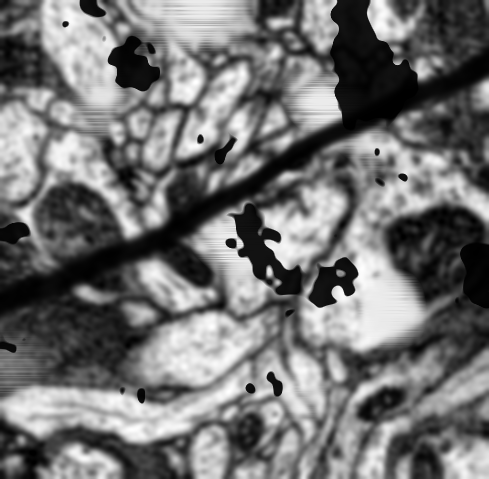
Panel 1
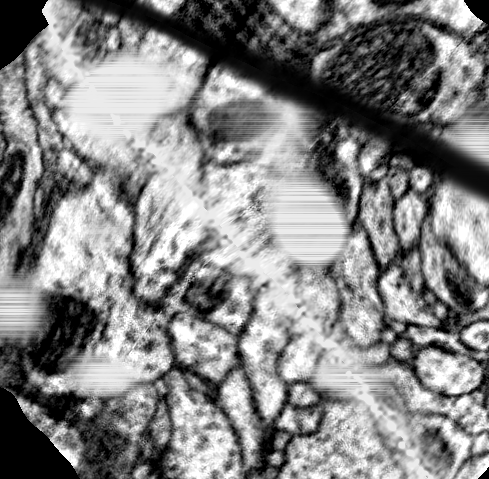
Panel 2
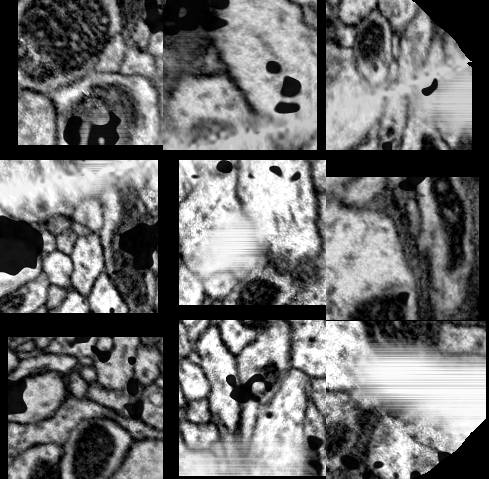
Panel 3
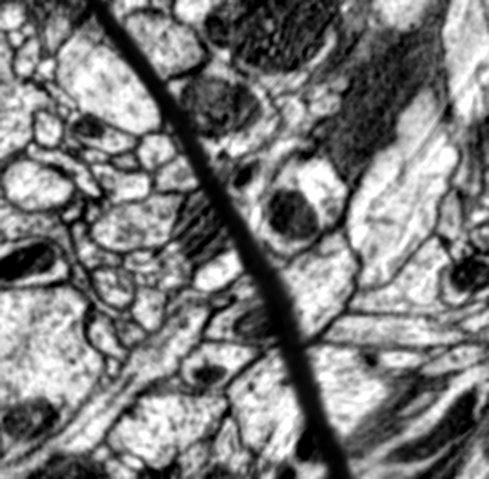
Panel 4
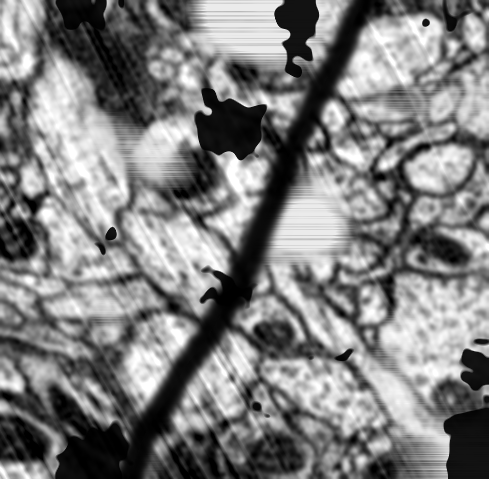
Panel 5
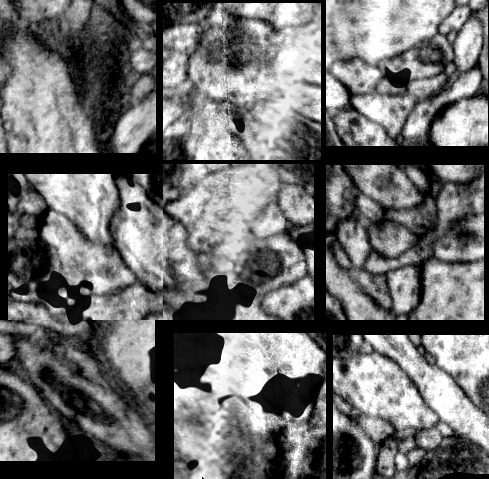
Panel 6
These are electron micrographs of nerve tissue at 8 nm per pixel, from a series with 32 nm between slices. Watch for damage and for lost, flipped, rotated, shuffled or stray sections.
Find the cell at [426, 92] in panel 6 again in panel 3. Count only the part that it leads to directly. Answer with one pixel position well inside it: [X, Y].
[41, 342]

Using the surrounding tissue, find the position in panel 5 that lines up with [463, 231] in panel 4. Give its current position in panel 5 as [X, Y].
[21, 190]

